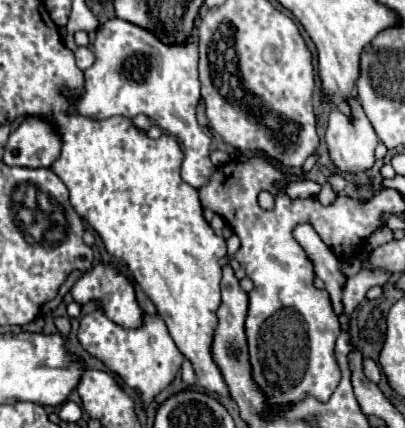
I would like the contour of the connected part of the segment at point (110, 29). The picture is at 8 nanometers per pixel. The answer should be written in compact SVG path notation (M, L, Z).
M110 19L96 31L94 53L94 65L84 71L84 91L62 89L62 95L70 101L68 113L90 119L108 119L114 115L134 117L144 113L182 143L182 179L194 189L204 187L216 173L216 167L210 161L212 139L196 121L196 105L200 99L198 39L192 37L186 45L164 45L146 29L122 19Z

